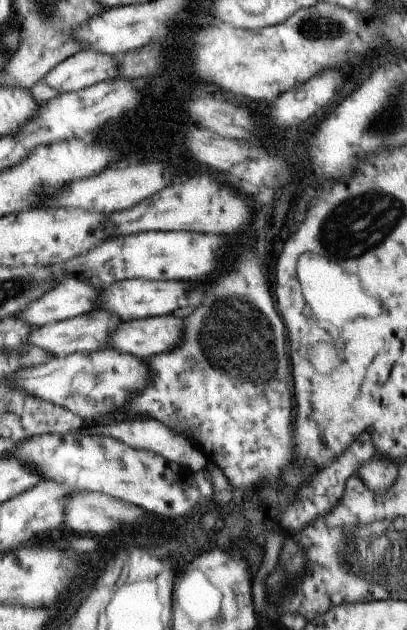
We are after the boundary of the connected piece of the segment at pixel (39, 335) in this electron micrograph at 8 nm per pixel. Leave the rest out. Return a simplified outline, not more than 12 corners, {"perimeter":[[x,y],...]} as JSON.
{"perimeter":[[107,310],[32,329],[28,342],[59,357],[107,348],[123,321]]}

